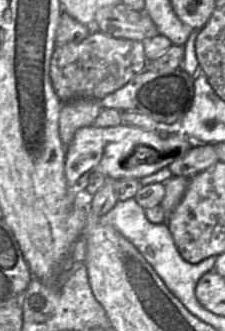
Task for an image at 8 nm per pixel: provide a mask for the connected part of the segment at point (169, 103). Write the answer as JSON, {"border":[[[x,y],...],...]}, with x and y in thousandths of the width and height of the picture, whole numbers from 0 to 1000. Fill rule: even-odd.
{"border":[[[791,205],[764,215],[644,208],[524,272],[444,302],[458,326],[591,335],[676,353],[707,378],[787,381],[844,329],[862,293],[862,233]]]}

